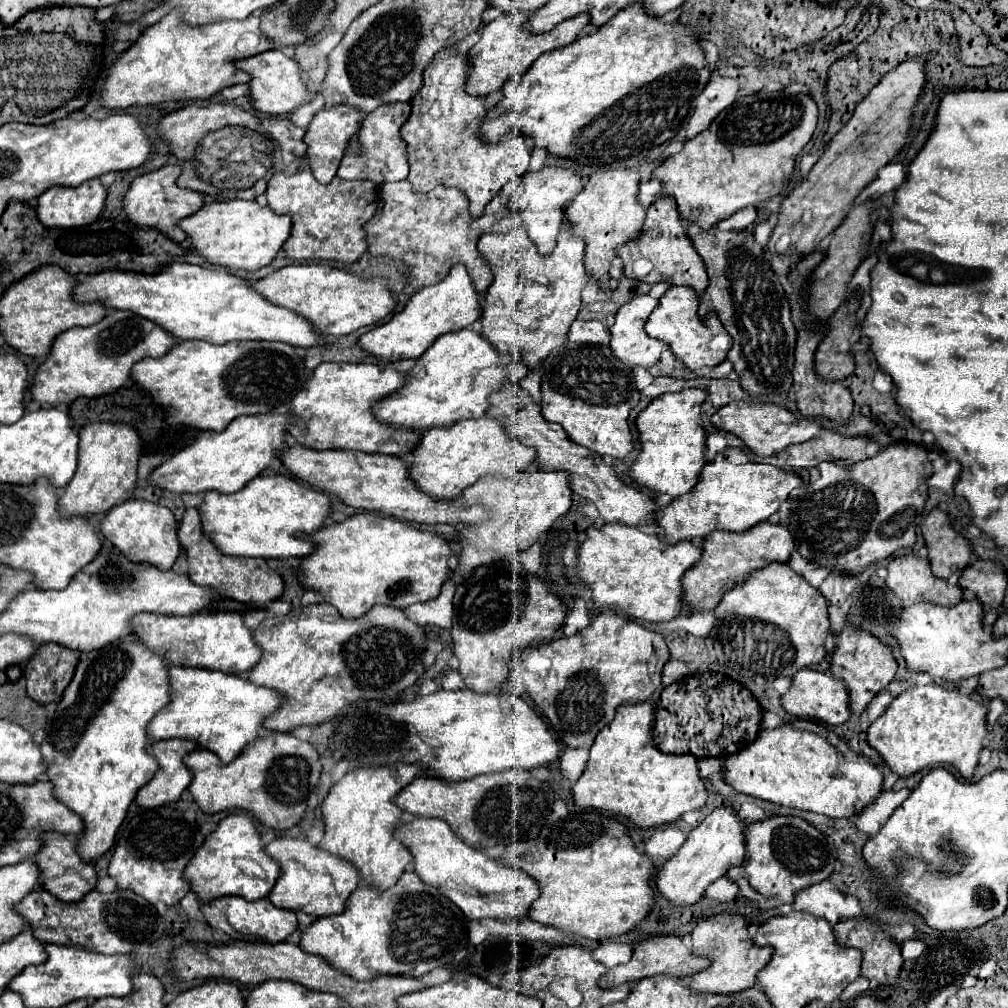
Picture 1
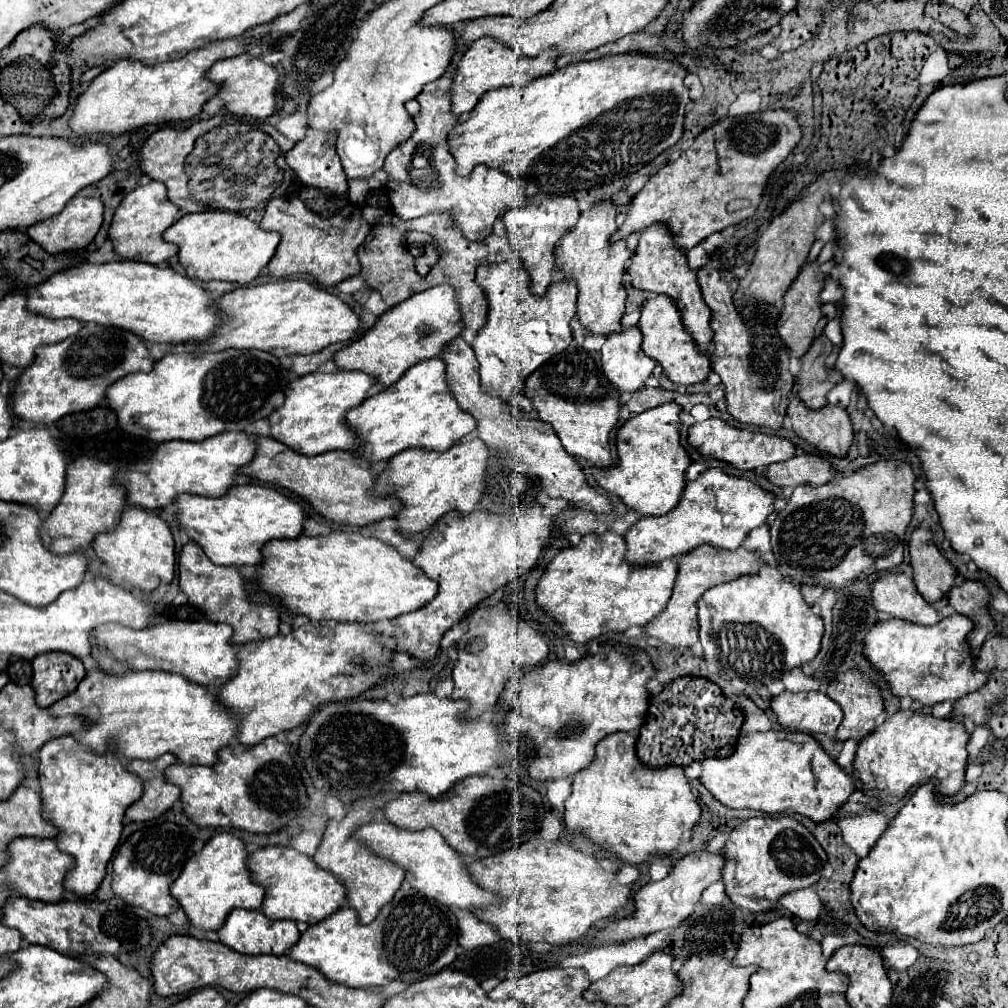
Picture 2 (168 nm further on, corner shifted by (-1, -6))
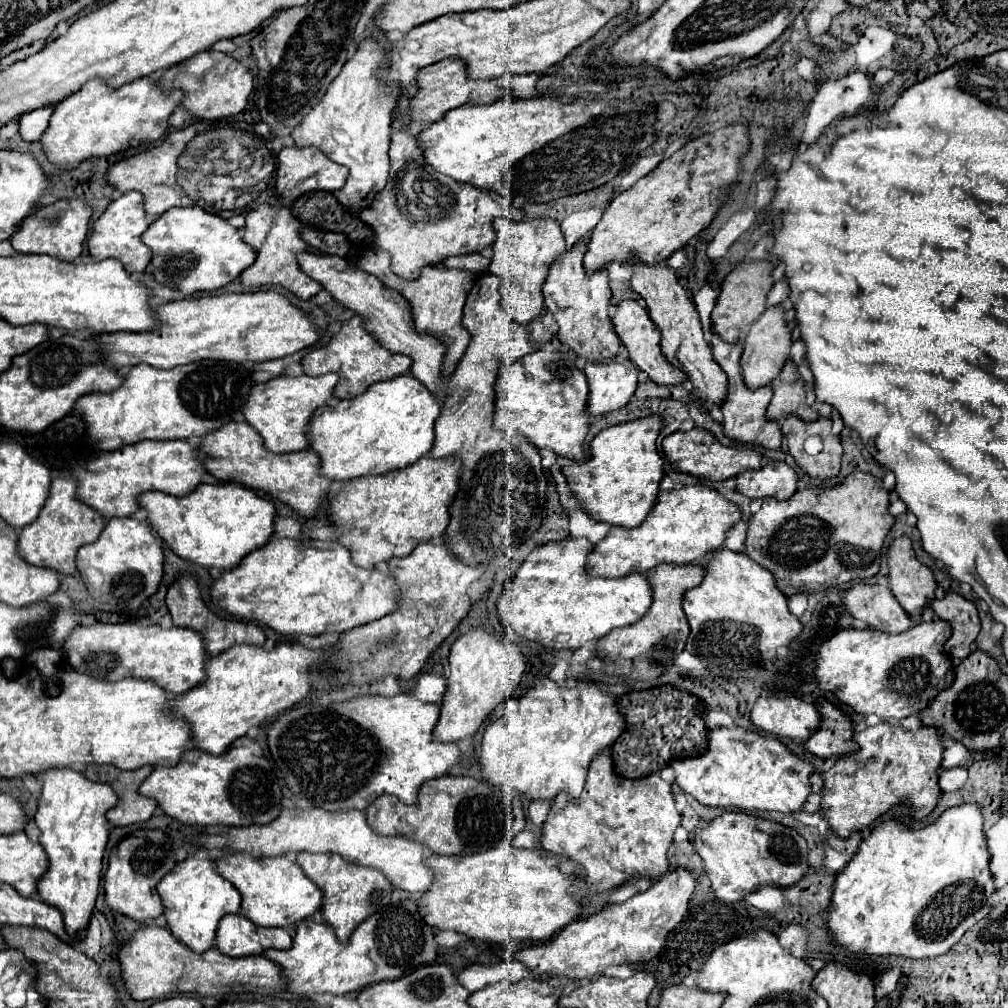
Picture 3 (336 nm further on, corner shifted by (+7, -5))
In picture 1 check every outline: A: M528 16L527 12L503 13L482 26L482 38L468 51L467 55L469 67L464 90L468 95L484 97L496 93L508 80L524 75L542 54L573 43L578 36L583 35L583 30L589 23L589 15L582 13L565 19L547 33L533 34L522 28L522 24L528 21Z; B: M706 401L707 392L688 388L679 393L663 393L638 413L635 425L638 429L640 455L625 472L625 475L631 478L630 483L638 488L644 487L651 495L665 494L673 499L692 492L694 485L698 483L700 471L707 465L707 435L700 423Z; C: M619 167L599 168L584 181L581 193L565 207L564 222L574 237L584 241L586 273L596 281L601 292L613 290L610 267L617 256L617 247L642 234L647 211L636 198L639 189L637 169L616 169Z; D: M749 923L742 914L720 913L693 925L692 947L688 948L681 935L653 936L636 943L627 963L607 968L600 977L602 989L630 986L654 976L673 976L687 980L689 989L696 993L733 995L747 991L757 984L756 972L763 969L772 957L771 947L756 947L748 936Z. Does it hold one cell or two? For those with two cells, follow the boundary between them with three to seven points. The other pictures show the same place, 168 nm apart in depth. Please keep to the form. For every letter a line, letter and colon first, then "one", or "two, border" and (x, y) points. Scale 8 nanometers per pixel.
A: one
B: one
C: one
D: two, border (690, 949), (694, 954), (705, 957), (708, 960), (708, 966), (686, 979)

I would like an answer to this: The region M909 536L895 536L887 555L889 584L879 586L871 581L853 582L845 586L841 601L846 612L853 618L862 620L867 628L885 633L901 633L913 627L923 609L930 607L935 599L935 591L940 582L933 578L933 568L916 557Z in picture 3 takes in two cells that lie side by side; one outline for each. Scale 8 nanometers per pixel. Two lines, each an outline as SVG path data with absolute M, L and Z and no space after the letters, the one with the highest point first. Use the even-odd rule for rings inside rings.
M909 534L901 536L901 538L898 535L895 536L895 540L886 553L889 567L887 577L889 578L888 587L895 599L897 599L898 604L901 605L901 608L905 610L911 619L917 621L923 609L930 607L935 599L934 594L940 582L935 582L933 572L931 572L935 570L918 559L913 549Z
M860 581L843 589L841 601L846 612L865 622L867 628L897 634L913 627L915 620L901 608L887 585Z

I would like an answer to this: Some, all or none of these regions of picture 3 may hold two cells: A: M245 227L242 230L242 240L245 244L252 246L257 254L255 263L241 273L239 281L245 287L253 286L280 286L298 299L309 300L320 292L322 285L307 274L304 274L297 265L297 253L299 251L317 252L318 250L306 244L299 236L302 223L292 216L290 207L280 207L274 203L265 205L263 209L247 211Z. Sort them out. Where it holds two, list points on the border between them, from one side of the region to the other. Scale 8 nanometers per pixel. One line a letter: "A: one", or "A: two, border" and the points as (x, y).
A: one

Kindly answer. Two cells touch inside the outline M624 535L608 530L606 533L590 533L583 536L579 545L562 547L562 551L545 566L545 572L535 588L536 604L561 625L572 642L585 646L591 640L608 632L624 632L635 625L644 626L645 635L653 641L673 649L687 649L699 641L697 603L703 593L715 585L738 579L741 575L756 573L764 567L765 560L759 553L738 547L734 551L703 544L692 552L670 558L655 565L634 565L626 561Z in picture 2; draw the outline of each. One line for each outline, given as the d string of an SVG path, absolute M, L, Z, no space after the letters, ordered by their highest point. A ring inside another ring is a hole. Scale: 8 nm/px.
M608 530L583 536L579 545L562 547L562 551L545 566L545 572L535 588L536 604L561 625L572 642L585 646L591 640L608 632L624 632L635 625L645 626L657 618L667 607L679 573L677 558L670 558L655 565L634 565L626 561L624 535Z
M703 544L700 548L693 549L692 552L682 554L677 557L679 573L673 586L673 591L665 610L657 615L657 618L651 620L644 626L645 635L653 641L662 643L673 649L687 649L696 645L699 641L699 620L697 603L703 596L703 593L715 585L727 583L738 579L741 575L750 575L756 573L758 569L764 567L765 560L759 553L738 547L734 551L710 547L709 544Z

